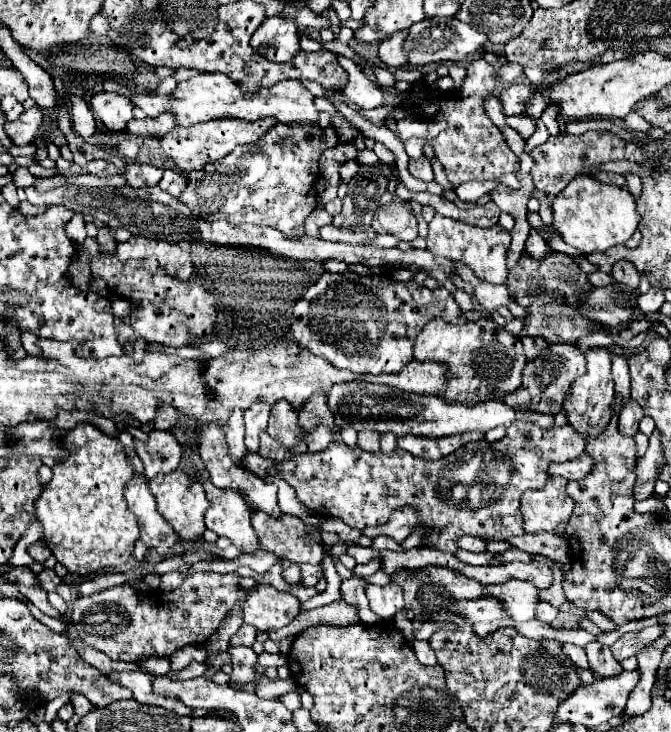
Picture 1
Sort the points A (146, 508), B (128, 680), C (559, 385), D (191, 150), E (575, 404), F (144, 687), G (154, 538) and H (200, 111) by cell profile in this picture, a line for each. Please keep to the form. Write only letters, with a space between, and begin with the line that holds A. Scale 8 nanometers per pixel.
A G
B F
C
D
E
H

